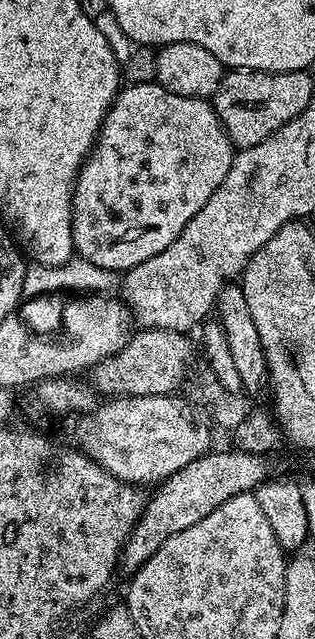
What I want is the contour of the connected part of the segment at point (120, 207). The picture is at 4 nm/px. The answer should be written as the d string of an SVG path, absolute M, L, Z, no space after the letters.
M157 81L124 85L112 100L111 107L107 110L107 115L104 116L103 122L99 126L99 134L91 145L91 151L84 158L83 165L79 167L79 175L75 178L75 190L71 193L71 231L73 232L75 254L89 260L89 264L97 264L106 270L126 272L137 264L165 252L165 248L169 248L169 244L173 244L173 240L177 240L177 236L185 228L185 224L189 224L189 220L193 216L197 216L197 212L206 204L209 196L219 187L221 180L229 172L232 157L231 138L219 122L214 105L206 97L181 96L177 92L169 92Z

